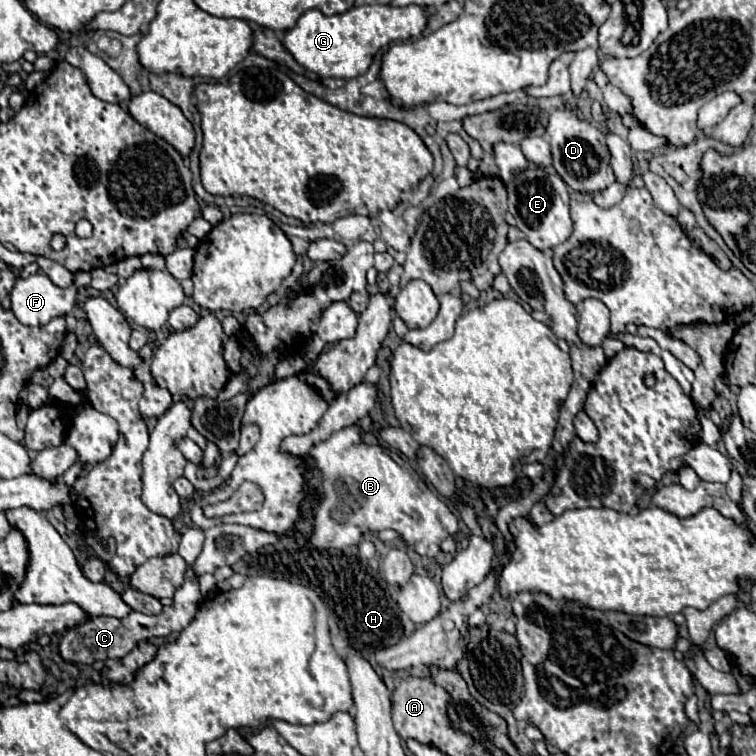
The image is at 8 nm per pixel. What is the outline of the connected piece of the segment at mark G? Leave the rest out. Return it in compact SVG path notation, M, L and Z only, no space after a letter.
M360 5L352 7L342 15L326 17L318 9L304 13L296 27L286 31L284 47L294 55L294 59L316 73L318 77L340 77L352 79L368 71L376 53L396 41L406 41L410 37L418 37L428 25L428 9L422 5L406 5L406 7L390 7L390 5Z

